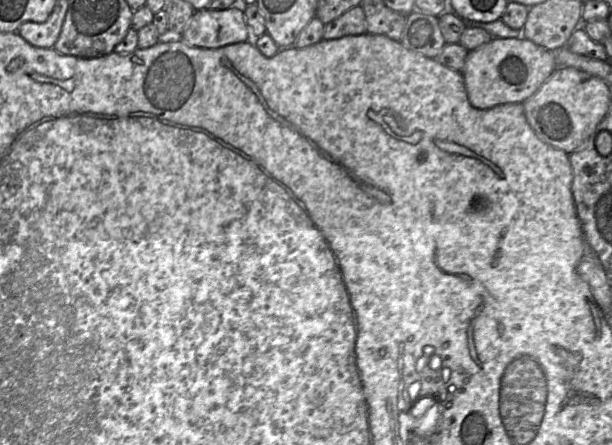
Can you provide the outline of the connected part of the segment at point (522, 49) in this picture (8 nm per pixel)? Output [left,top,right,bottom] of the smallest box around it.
[463,38,557,109]

